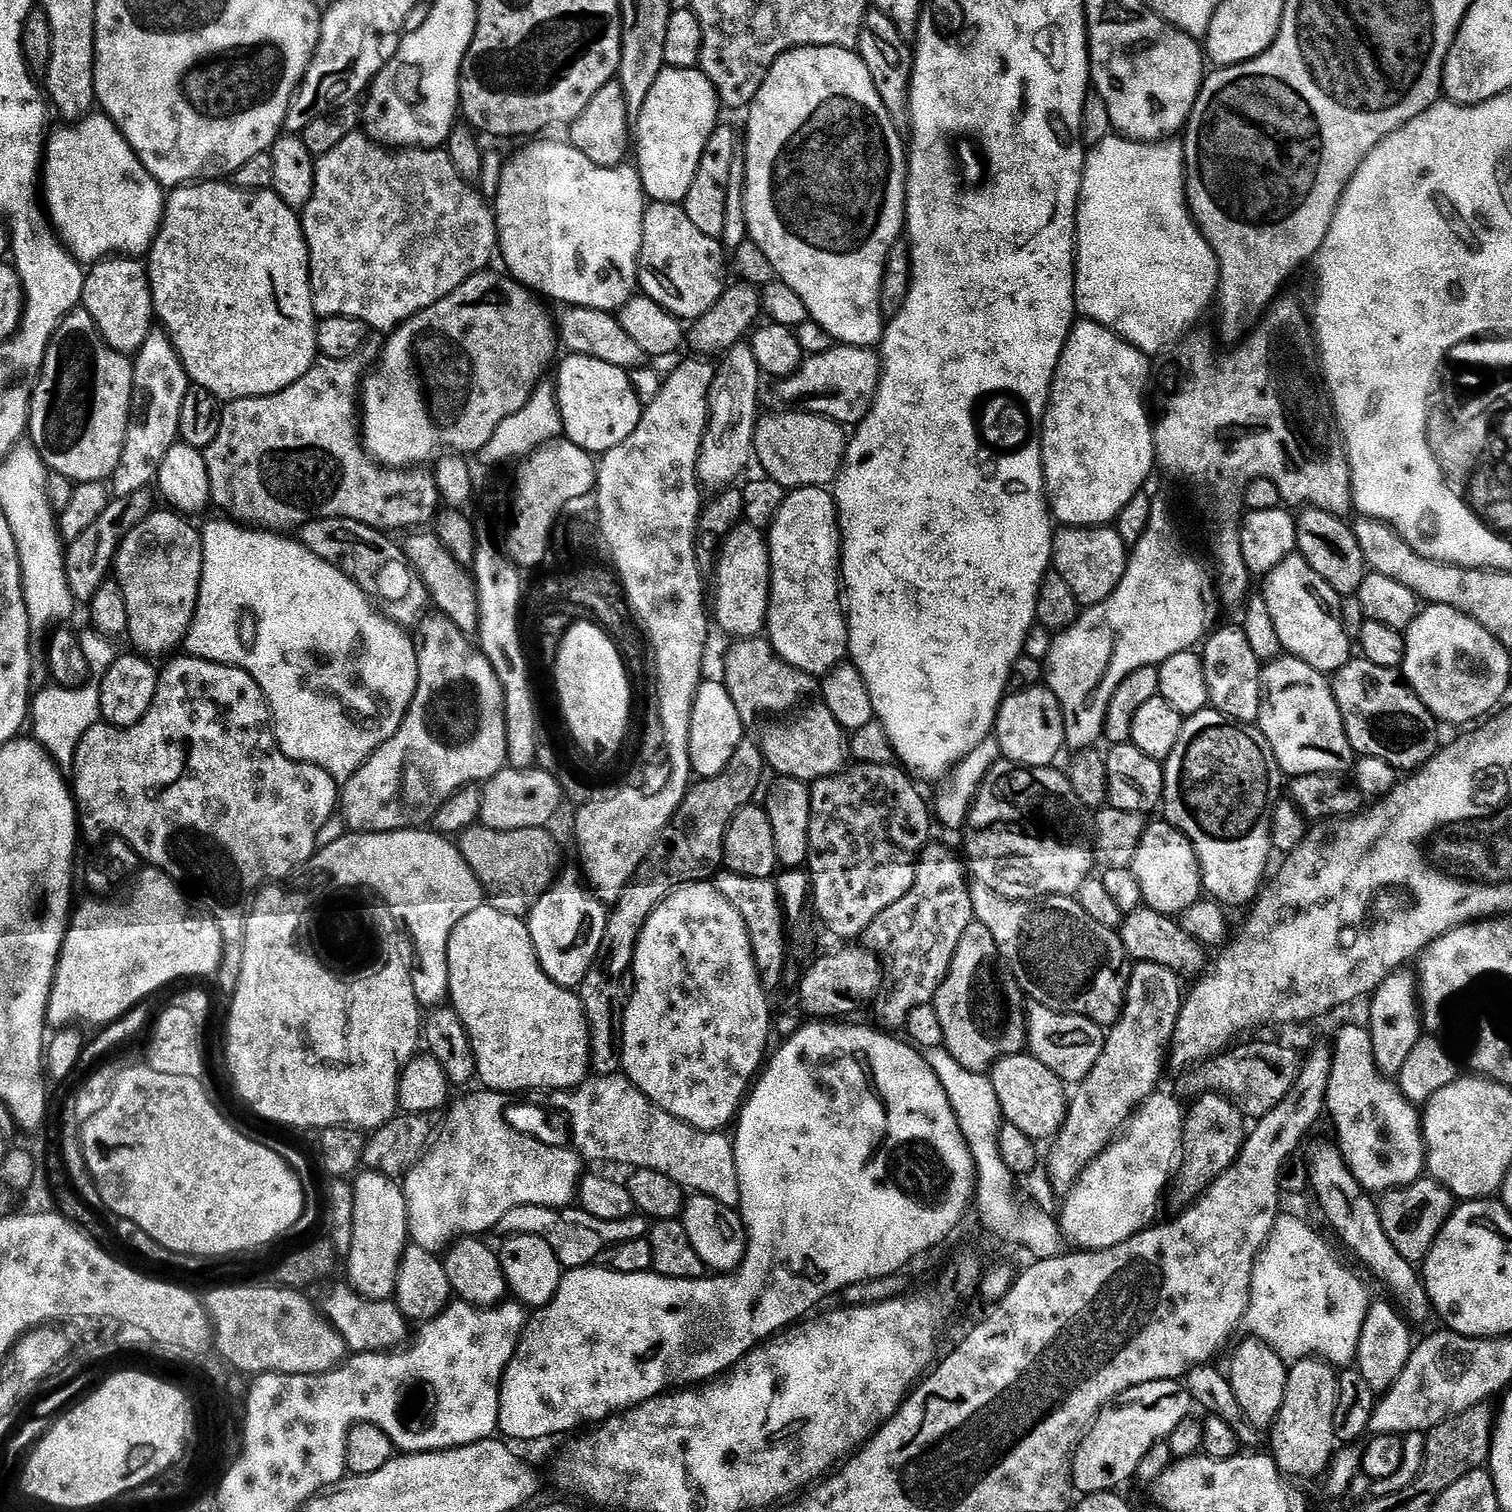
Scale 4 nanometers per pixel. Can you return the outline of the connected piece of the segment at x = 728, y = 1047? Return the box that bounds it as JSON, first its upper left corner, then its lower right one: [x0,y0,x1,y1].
[620,882,774,1132]

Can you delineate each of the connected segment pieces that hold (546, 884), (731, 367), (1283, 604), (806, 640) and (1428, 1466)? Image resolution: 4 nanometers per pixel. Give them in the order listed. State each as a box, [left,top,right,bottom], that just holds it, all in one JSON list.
[[458,826,560,917],[697,340,762,488],[1263,554,1354,674],[767,487,849,678],[1414,1402,1494,1497]]

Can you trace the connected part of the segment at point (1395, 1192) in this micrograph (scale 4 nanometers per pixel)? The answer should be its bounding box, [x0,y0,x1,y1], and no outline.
[1379,1178,1454,1266]

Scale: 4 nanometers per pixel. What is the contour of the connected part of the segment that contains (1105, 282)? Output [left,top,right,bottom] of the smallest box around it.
[1076,134,1222,354]

